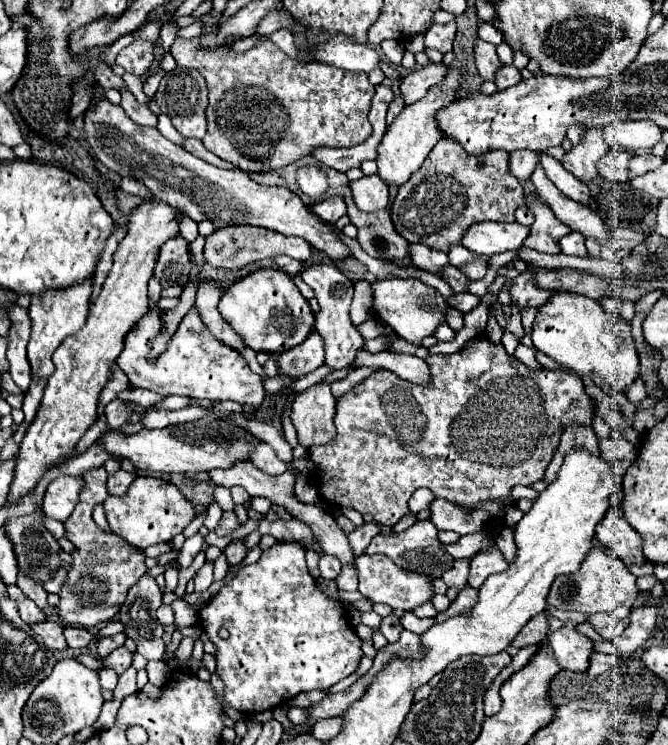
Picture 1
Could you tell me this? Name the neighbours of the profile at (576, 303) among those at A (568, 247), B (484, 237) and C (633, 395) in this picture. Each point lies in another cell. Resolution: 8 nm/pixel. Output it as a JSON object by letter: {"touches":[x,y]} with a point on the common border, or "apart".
{"A":"apart","B":"apart","C":{"touches":[632,383]}}

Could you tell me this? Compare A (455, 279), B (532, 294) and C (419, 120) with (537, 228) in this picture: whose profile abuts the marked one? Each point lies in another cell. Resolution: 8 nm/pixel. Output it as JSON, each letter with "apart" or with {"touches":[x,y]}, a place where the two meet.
{"A":"apart","B":"apart","C":"apart"}

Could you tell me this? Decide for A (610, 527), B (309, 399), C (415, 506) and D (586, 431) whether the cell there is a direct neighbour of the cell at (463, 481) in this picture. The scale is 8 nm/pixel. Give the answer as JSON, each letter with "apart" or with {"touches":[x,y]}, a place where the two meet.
{"A":"apart","B":{"touches":[334,428]},"C":{"touches":[419,488]},"D":{"touches":[567,426]}}

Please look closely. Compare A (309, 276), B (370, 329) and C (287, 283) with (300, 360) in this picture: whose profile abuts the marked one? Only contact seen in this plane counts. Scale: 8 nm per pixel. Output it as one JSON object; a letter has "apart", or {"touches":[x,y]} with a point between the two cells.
{"A":{"touches":[324,342]},"B":"apart","C":{"touches":[299,343]}}

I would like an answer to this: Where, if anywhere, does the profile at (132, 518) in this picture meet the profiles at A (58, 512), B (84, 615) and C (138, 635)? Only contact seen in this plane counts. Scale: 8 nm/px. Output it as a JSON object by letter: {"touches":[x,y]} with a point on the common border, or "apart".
{"A":"apart","B":{"touches":[126,541]},"C":"apart"}

